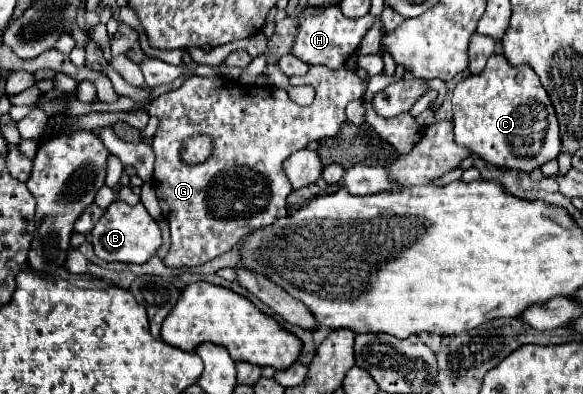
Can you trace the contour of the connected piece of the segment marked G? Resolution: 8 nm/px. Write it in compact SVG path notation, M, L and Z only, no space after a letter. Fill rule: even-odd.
M311 67L303 77L291 77L291 85L311 85L315 89L315 99L311 105L297 105L291 101L285 89L277 87L253 87L237 85L229 79L205 79L191 77L179 89L159 95L149 105L149 115L159 117L161 125L153 135L155 151L155 189L159 197L161 211L171 227L171 247L163 263L167 267L195 267L203 265L239 245L251 233L269 227L281 217L287 217L287 195L291 185L283 173L283 161L299 149L305 149L309 141L337 135L345 117L345 107L349 101L361 99L367 91L367 81L357 73L341 67L331 71L327 67ZM195 135L205 135L213 141L213 153L203 163L185 163L179 155L183 143Z

